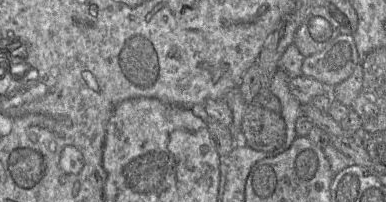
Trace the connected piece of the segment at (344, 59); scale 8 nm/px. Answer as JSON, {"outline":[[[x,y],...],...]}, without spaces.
{"outline":[[[340,33],[321,51],[305,57],[301,69],[303,75],[333,88],[352,74],[358,62],[353,35]]]}

